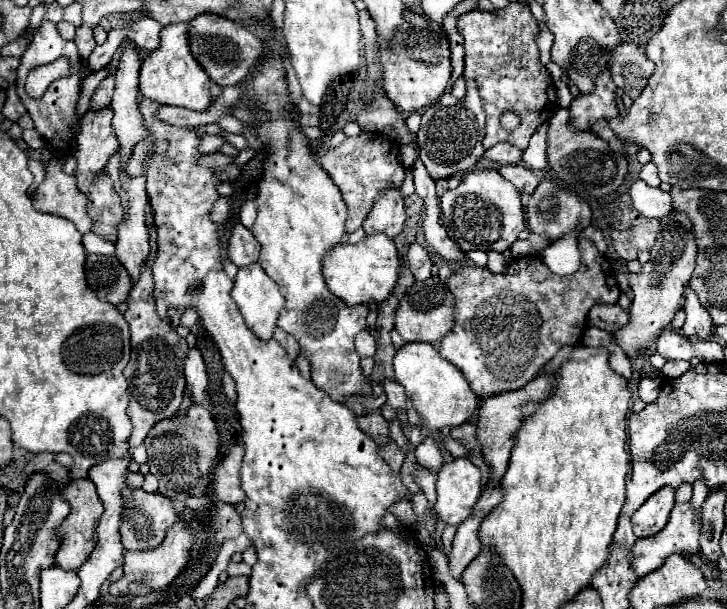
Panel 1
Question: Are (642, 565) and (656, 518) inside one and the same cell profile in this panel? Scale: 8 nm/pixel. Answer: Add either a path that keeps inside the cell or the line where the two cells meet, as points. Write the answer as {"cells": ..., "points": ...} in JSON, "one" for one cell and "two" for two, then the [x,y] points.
{"cells":"two","points":[[638,539],[649,538],[658,534],[668,523],[675,503]]}

